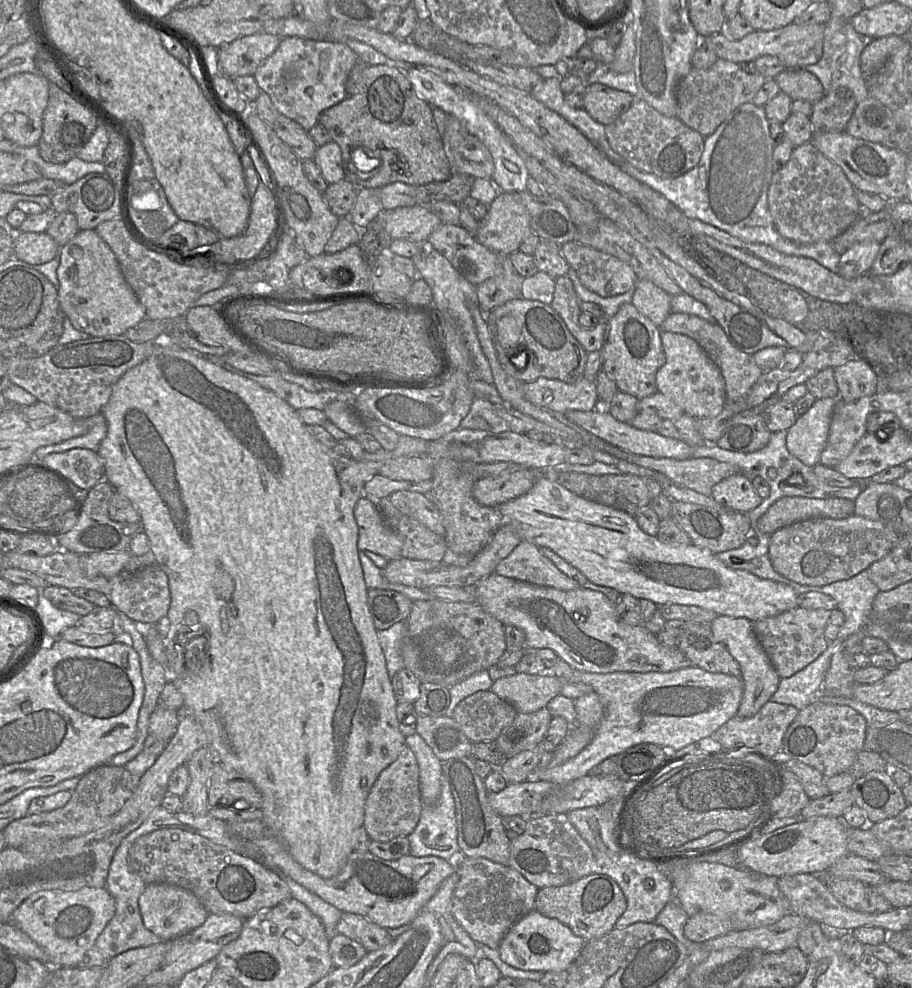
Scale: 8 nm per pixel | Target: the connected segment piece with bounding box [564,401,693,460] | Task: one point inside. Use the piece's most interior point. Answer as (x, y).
(599, 421)

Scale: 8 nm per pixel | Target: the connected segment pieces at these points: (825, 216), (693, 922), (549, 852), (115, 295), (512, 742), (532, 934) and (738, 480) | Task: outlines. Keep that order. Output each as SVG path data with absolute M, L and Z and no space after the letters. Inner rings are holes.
M811 142L794 147L788 162L774 172L768 189L768 208L778 233L797 244L831 242L863 214L856 189L842 169Z
M697 913L688 917L684 926L684 935L687 939L703 943L707 940L728 933L728 922L710 913Z
M549 814L527 820L525 831L510 841L508 866L541 889L572 883L591 874L593 852L566 814Z
M94 229L79 230L74 238L59 248L57 255L60 256L57 268L60 282L59 301L64 313L77 330L91 337L122 335L130 327L147 318L146 308L127 284L115 254Z
M544 707L530 713L517 713L513 722L495 739L505 758L536 748L544 738L552 715Z
M532 910L517 921L506 933L498 950L506 964L524 971L562 971L578 956L586 941L576 936L572 930L554 918L549 918L537 910Z
M736 473L715 484L711 496L722 508L746 514L763 500L754 489L751 479L743 473Z

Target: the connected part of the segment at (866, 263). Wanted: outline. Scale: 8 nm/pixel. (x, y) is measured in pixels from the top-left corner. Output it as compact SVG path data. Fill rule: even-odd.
M871 241L853 245L840 256L838 275L851 280L868 273L879 251L880 244Z

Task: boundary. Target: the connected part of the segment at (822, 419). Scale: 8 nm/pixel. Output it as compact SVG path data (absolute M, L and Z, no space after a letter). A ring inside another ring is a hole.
M837 398L816 399L810 409L798 416L787 430L786 447L789 453L806 466L814 467L824 449Z

